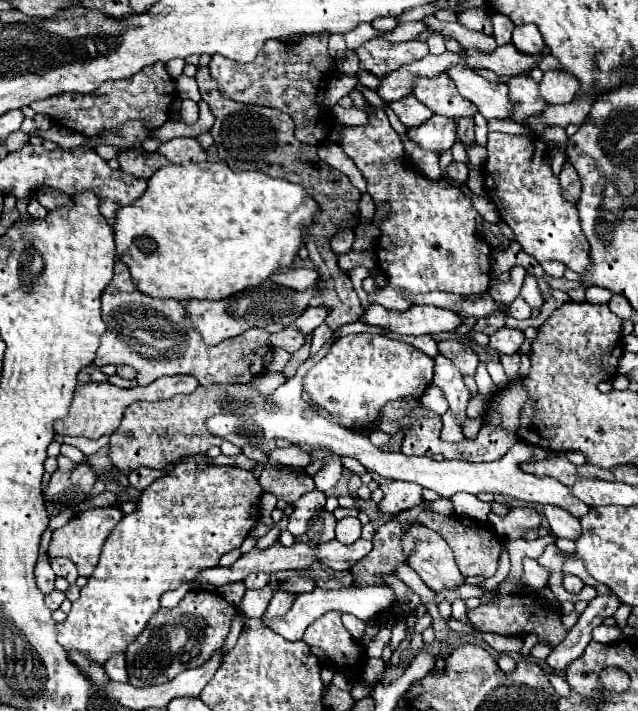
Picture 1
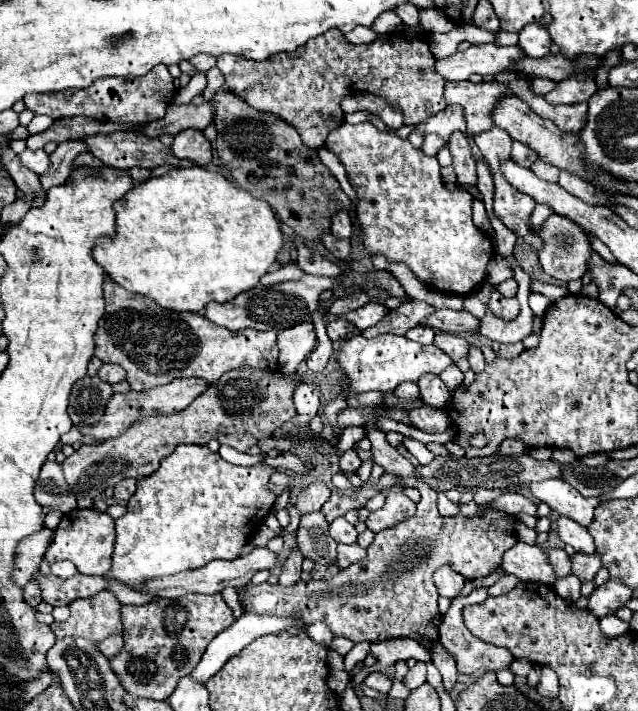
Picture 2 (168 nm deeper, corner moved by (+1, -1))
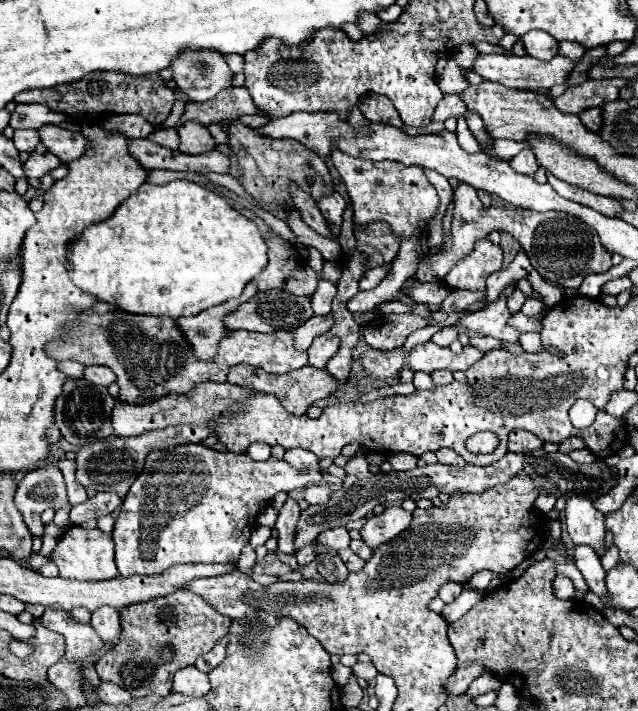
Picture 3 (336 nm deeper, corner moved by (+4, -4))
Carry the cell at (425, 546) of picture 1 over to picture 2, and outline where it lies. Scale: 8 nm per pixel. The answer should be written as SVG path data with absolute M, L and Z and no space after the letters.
M451 567L437 569L435 575L433 575L433 579L435 579L435 585L437 585L439 595L441 597L447 597L447 599L457 597L461 593L463 585L465 585L465 579L459 573L455 573Z

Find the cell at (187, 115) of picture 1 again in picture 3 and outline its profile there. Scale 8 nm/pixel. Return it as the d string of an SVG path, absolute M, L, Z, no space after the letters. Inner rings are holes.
M182 50L172 64L172 70L192 70L192 74L184 76L184 88L192 102L212 100L224 86L230 86L232 78L224 56L214 50ZM222 66L226 68L226 76L220 78Z

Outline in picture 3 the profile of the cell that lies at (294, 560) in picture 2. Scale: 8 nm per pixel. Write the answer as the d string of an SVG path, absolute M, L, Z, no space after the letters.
M288 498L278 514L278 520L276 520L278 550L284 554L290 554L290 556L294 556L294 536L296 536L298 516L300 516L298 502L294 498Z

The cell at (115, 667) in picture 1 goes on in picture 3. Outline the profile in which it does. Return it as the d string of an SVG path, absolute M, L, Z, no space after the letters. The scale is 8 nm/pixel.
M98 608L92 612L92 628L98 632L104 644L116 644L120 636L120 620L118 620L118 610L114 608Z

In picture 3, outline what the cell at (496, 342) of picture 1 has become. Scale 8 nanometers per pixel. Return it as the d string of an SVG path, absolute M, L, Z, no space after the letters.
M522 312L510 316L510 326L514 326L514 330L518 330L520 334L540 332L540 322L536 322L536 320L532 320L532 318L526 318Z

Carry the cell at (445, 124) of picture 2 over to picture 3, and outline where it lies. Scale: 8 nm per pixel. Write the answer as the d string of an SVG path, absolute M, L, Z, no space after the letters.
M446 94L444 100L436 106L432 120L434 122L446 122L450 116L460 118L466 114L466 104L460 100L460 94Z

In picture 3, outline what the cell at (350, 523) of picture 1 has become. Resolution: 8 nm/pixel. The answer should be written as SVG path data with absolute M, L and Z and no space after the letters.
M328 528L326 532L322 532L318 536L318 540L322 544L334 548L334 550L342 550L342 548L346 548L350 544L350 534L348 534L346 528Z

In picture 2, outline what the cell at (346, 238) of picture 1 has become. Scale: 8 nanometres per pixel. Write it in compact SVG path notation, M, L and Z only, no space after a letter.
M343 209L343 211L339 211L339 213L335 213L333 217L331 217L331 233L335 235L335 237L341 237L341 239L349 239L351 237L351 217L349 217L349 213Z

